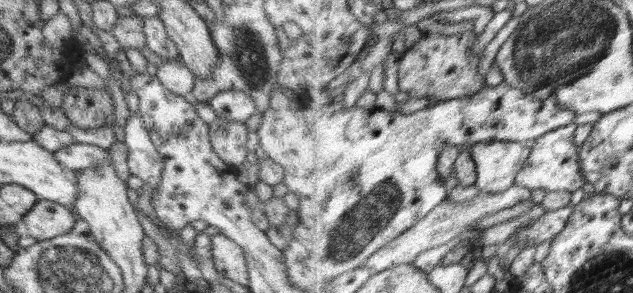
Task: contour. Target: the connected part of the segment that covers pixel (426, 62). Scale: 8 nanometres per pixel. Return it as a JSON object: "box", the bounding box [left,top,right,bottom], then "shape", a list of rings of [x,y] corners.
{"box":[399,32,488,102],"shape":[[[474,32],[461,35],[429,35],[406,51],[399,68],[399,86],[401,91],[411,94],[412,99],[427,99],[446,102],[471,97],[482,89],[488,88],[486,77],[476,75],[476,63],[468,65],[466,61],[470,46],[477,39]]]}

